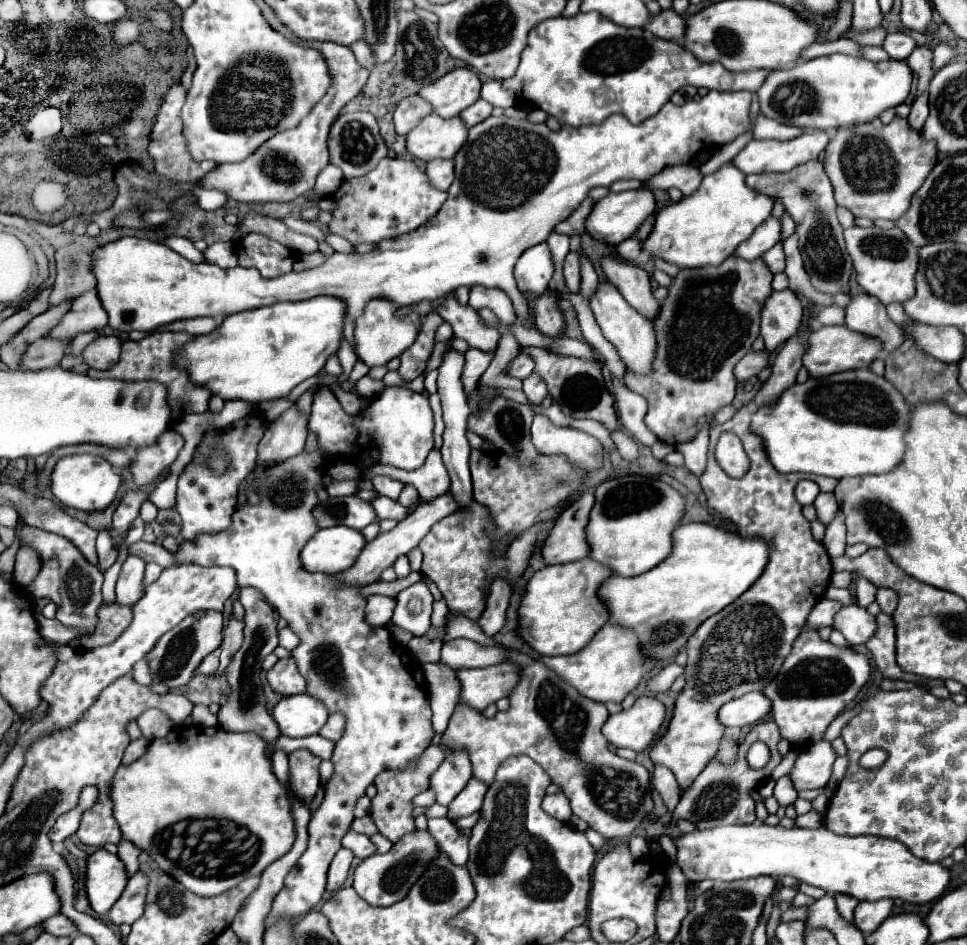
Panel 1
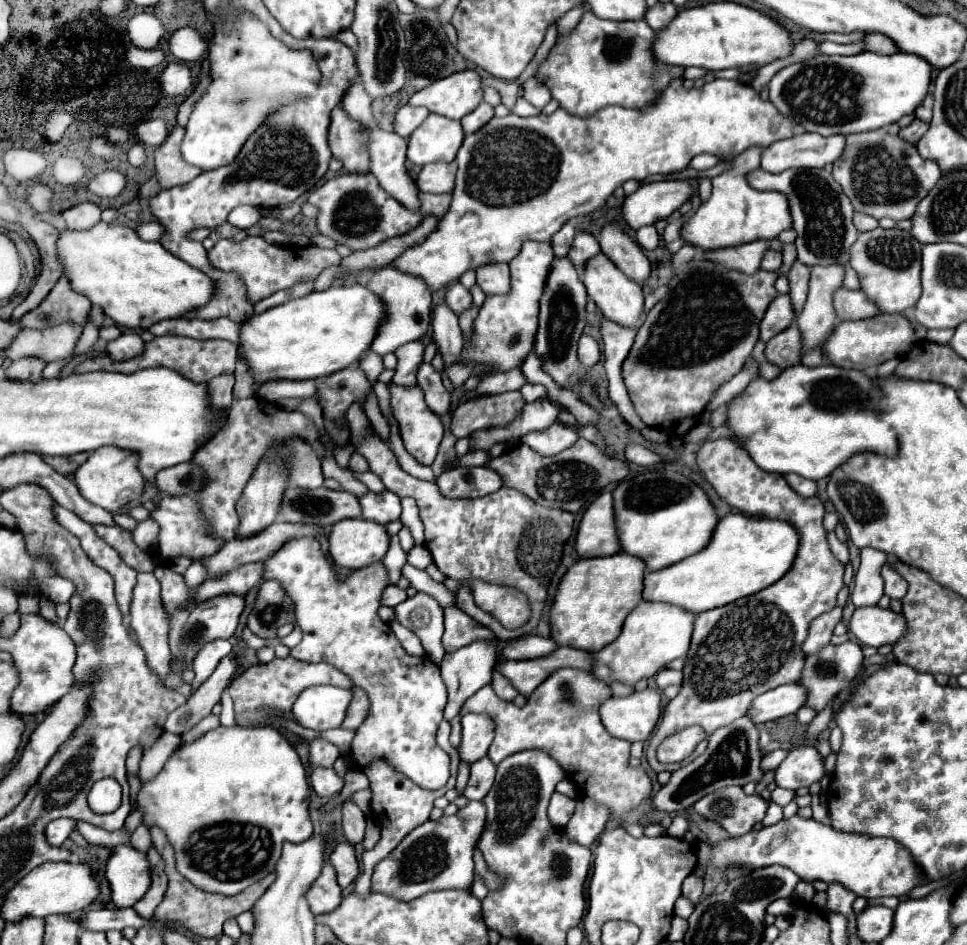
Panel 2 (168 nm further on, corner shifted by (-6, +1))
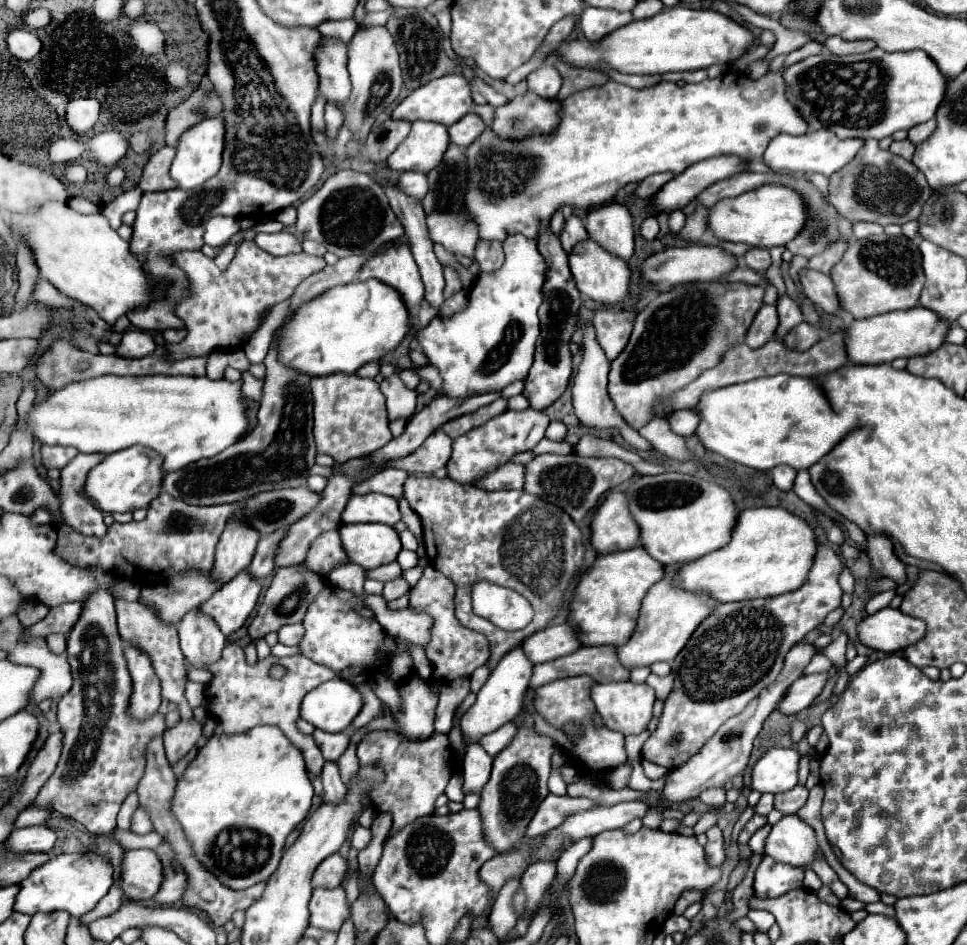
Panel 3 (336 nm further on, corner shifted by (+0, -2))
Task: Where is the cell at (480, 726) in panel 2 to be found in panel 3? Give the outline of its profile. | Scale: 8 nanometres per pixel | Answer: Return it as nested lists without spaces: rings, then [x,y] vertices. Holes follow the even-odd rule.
[[[515,648],[515,650],[507,652],[499,660],[499,664],[495,666],[493,674],[489,676],[485,686],[479,690],[477,702],[461,718],[461,732],[463,732],[463,736],[467,738],[469,744],[477,744],[485,734],[491,734],[499,726],[503,726],[505,722],[515,720],[517,712],[521,710],[523,694],[527,692],[529,676],[533,674],[531,668],[533,668],[533,664],[527,660],[527,656],[521,652],[521,648]]]

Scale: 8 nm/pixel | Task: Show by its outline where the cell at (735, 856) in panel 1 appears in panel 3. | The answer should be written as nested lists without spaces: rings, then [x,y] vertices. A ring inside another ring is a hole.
[[[795,814],[783,816],[769,832],[765,840],[765,856],[777,862],[791,864],[795,868],[807,868],[821,856],[821,848],[815,830],[799,820]]]

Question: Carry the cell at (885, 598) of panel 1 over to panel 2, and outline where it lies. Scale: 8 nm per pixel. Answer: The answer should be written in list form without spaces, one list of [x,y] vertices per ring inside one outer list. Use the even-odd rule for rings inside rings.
[[[889,557],[881,569],[881,575],[885,579],[885,595],[891,599],[903,599],[907,593],[907,581],[899,573],[895,573],[893,561],[895,557]]]

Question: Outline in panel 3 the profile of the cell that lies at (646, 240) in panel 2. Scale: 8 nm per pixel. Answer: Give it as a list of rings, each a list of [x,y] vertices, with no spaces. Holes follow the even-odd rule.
[[[649,216],[649,218],[645,218],[643,220],[643,224],[641,224],[641,236],[645,238],[645,240],[653,240],[655,236],[657,236],[657,232],[659,232],[659,226],[657,226],[657,220],[653,218],[653,216]]]

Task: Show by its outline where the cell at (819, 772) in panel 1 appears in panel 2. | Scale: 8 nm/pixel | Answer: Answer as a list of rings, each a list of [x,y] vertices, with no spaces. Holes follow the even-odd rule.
[[[797,747],[787,753],[781,765],[775,769],[777,787],[797,791],[799,787],[809,787],[815,781],[821,781],[825,775],[823,759],[815,747]]]

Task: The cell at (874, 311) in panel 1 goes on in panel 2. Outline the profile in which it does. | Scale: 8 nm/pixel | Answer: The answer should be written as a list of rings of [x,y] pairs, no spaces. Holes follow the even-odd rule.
[[[845,287],[835,289],[833,307],[835,307],[835,313],[841,321],[845,321],[845,319],[867,319],[867,317],[875,317],[881,313],[867,299],[867,295],[861,289],[857,289],[857,291],[851,291]]]

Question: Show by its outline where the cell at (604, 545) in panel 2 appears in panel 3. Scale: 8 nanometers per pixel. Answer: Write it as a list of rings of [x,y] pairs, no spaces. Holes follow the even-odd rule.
[[[609,492],[593,514],[591,546],[597,554],[611,554],[639,546],[639,528],[629,516],[623,492]]]

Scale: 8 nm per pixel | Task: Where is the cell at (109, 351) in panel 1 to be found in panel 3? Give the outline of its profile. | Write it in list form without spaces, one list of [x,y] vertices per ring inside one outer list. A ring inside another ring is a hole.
[[[133,330],[133,332],[123,334],[121,342],[117,344],[115,354],[121,358],[141,358],[141,356],[147,356],[149,352],[153,352],[153,348],[155,348],[153,338],[147,332]]]

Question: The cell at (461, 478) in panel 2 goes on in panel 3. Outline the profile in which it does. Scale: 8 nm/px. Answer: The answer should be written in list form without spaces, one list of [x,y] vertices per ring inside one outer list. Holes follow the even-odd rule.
[[[503,464],[497,470],[489,472],[487,476],[483,476],[481,480],[475,480],[473,486],[487,490],[487,492],[495,492],[495,490],[511,490],[523,488],[523,466],[521,464]]]

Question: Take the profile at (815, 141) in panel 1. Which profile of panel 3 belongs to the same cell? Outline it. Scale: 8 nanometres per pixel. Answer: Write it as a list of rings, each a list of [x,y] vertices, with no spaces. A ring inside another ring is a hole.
[[[807,132],[803,136],[789,136],[789,134],[779,134],[775,136],[767,150],[765,150],[765,164],[771,170],[791,170],[799,174],[813,174],[819,172],[823,176],[831,176],[833,172],[841,170],[861,148],[863,140],[839,140],[833,136],[833,132]]]

